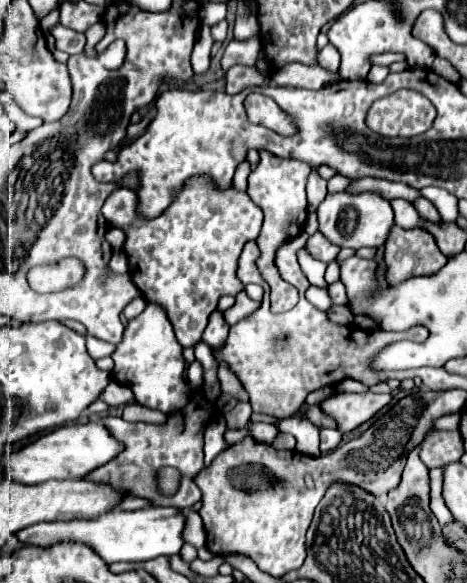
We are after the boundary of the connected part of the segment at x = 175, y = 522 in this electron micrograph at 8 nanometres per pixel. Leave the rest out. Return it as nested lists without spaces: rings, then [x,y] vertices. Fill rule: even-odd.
[[[149,506],[143,510],[113,510],[105,516],[99,516],[97,520],[71,520],[69,524],[49,524],[39,522],[33,526],[27,526],[17,532],[17,538],[23,544],[35,544],[35,546],[51,546],[61,540],[77,540],[93,546],[93,550],[105,558],[107,564],[113,562],[145,562],[153,560],[157,556],[171,556],[179,554],[185,530],[185,514],[179,508],[173,506]]]

